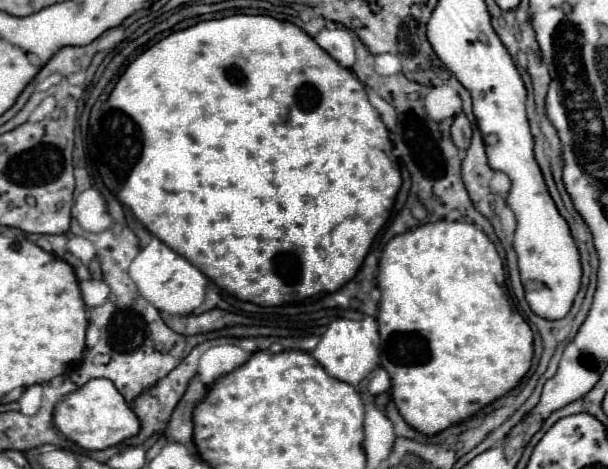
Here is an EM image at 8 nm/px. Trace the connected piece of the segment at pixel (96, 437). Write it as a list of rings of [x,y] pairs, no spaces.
[[[93,378],[79,390],[73,390],[71,394],[63,396],[55,404],[53,422],[59,434],[63,434],[67,440],[75,442],[85,450],[105,450],[139,432],[139,418],[135,418],[133,410],[127,406],[125,398],[119,394],[113,382],[105,378]]]

